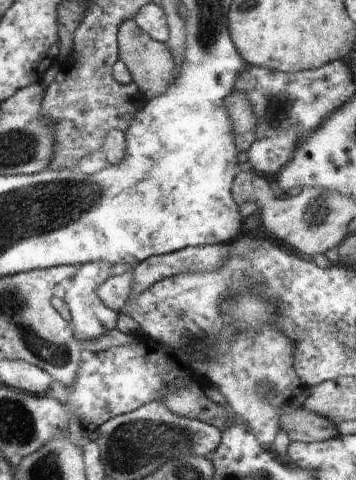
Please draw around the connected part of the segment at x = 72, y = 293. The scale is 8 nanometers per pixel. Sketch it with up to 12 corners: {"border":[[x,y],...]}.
{"border":[[108,262],[81,264],[65,282],[79,340],[97,340],[116,327],[118,313],[96,291]]}

